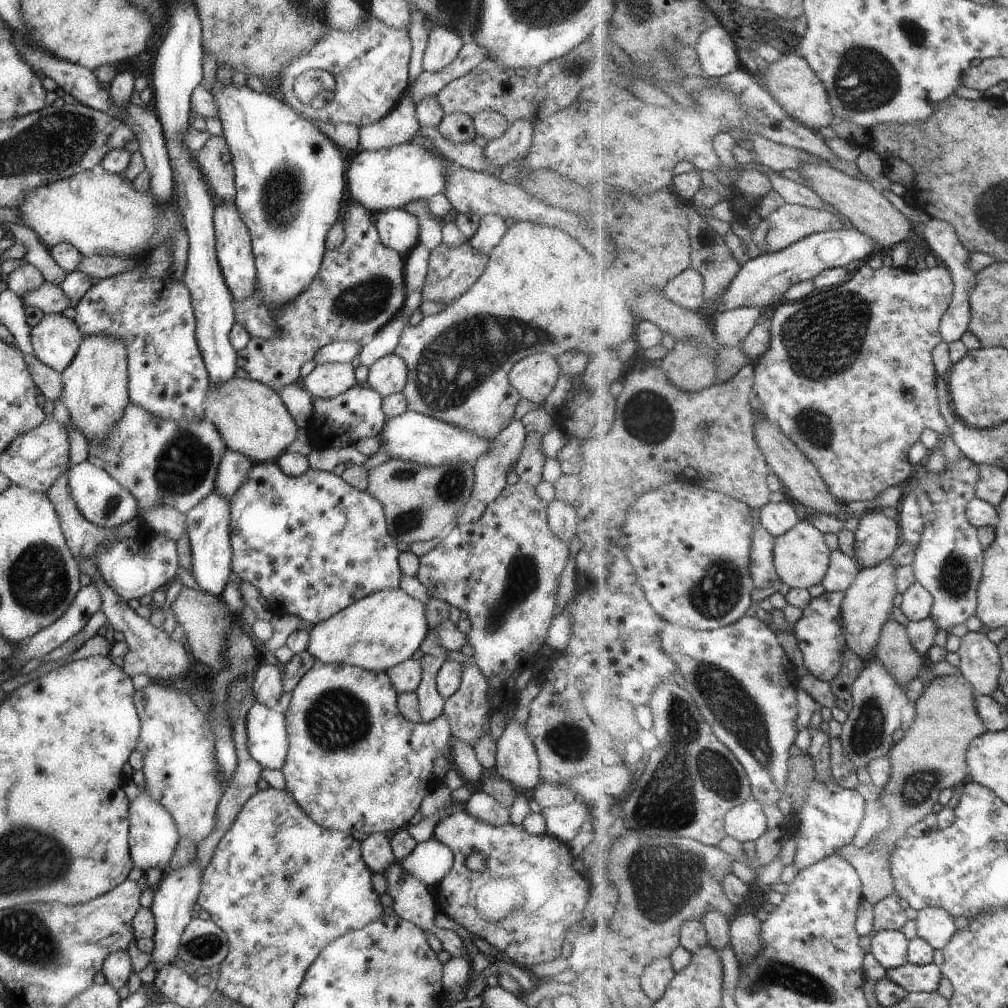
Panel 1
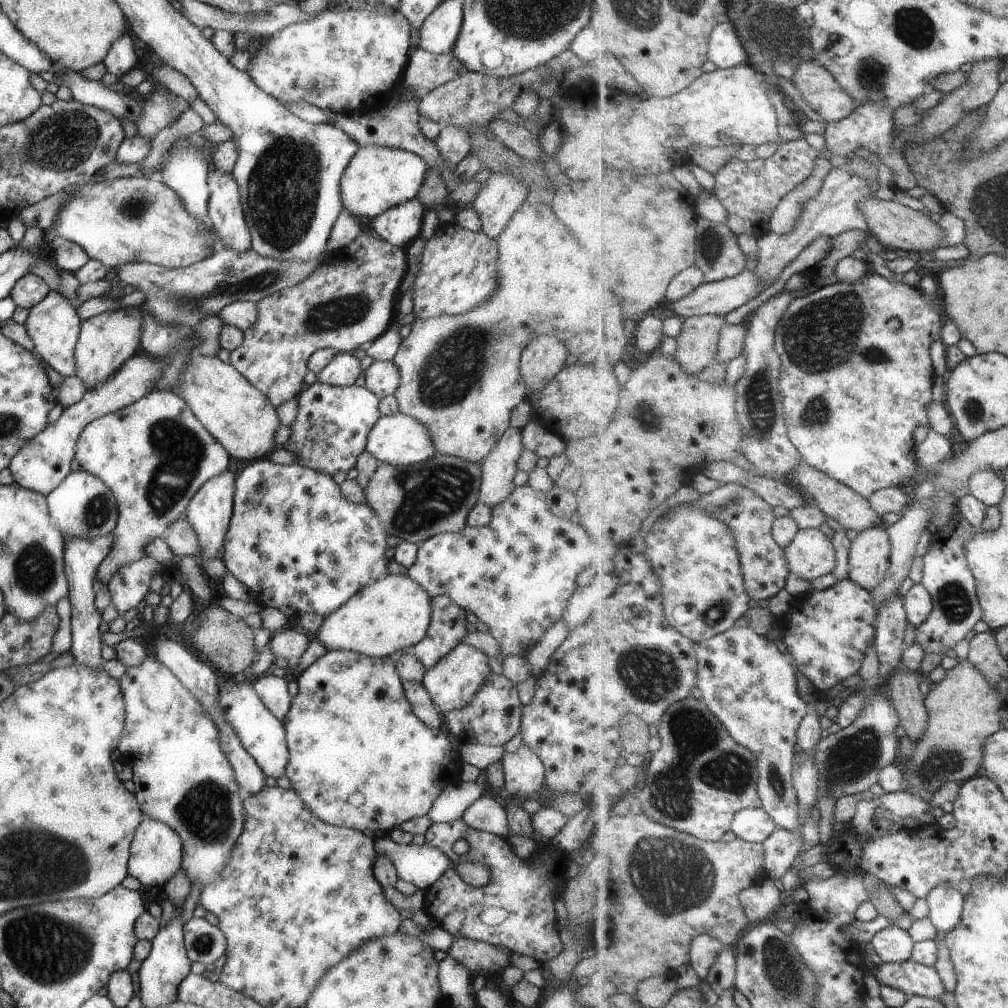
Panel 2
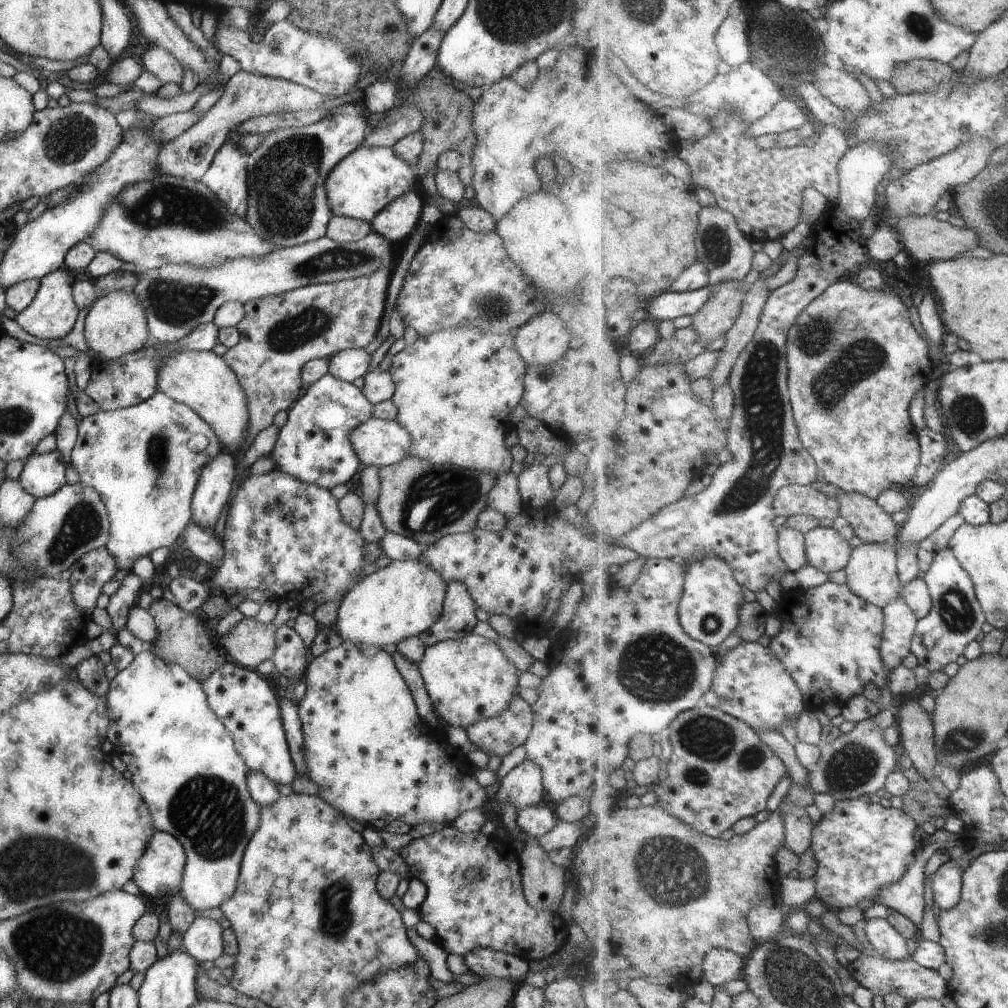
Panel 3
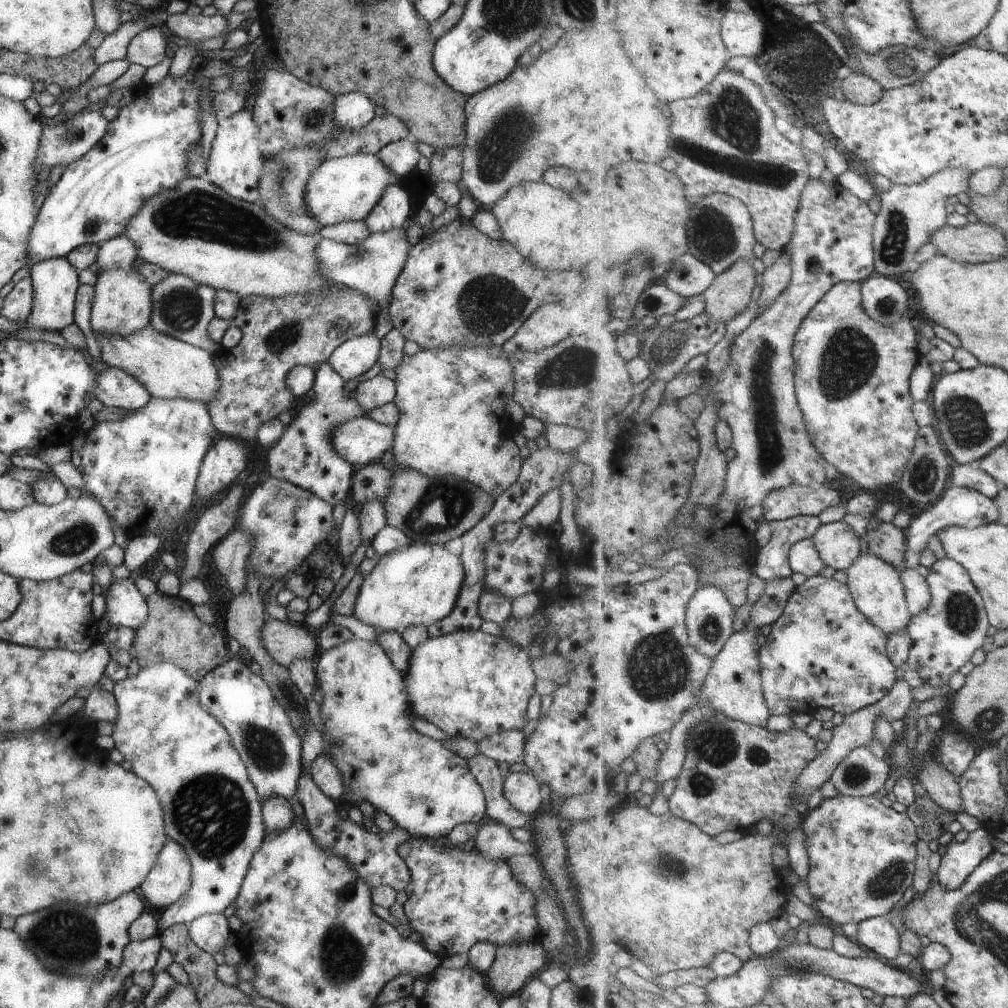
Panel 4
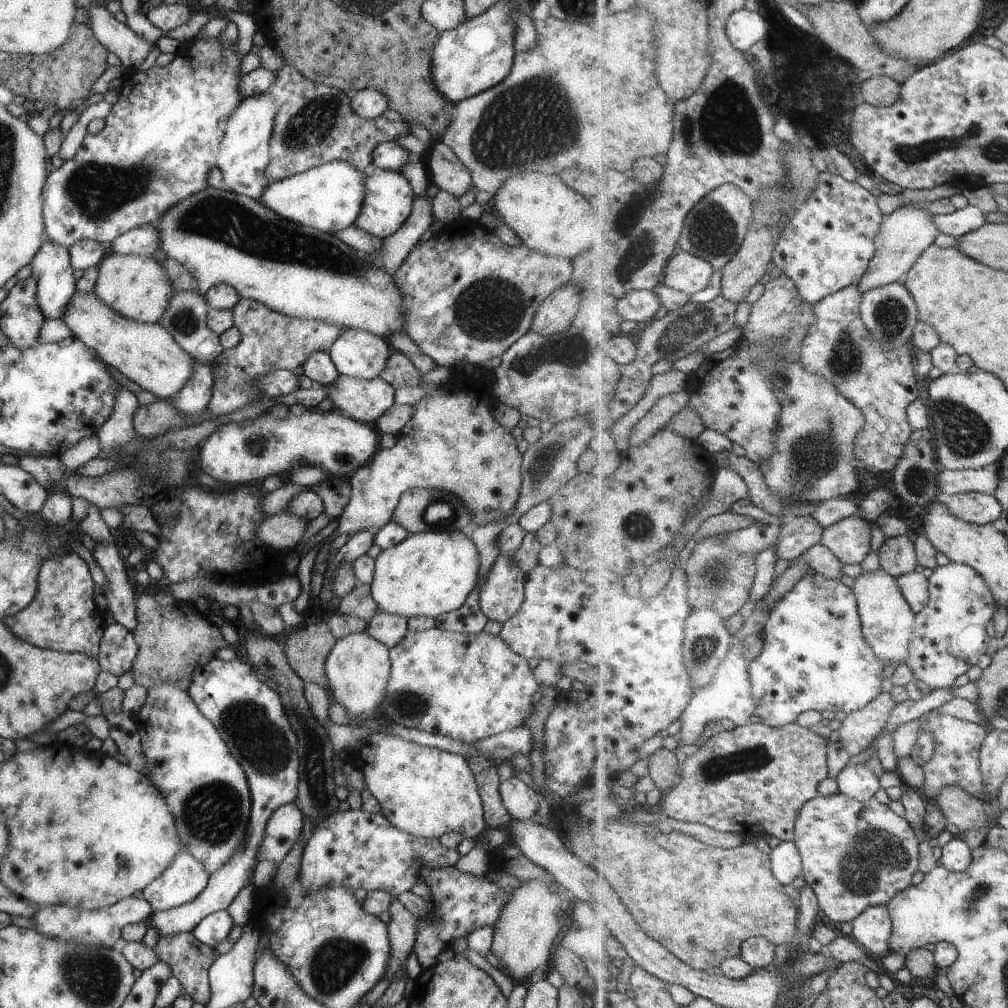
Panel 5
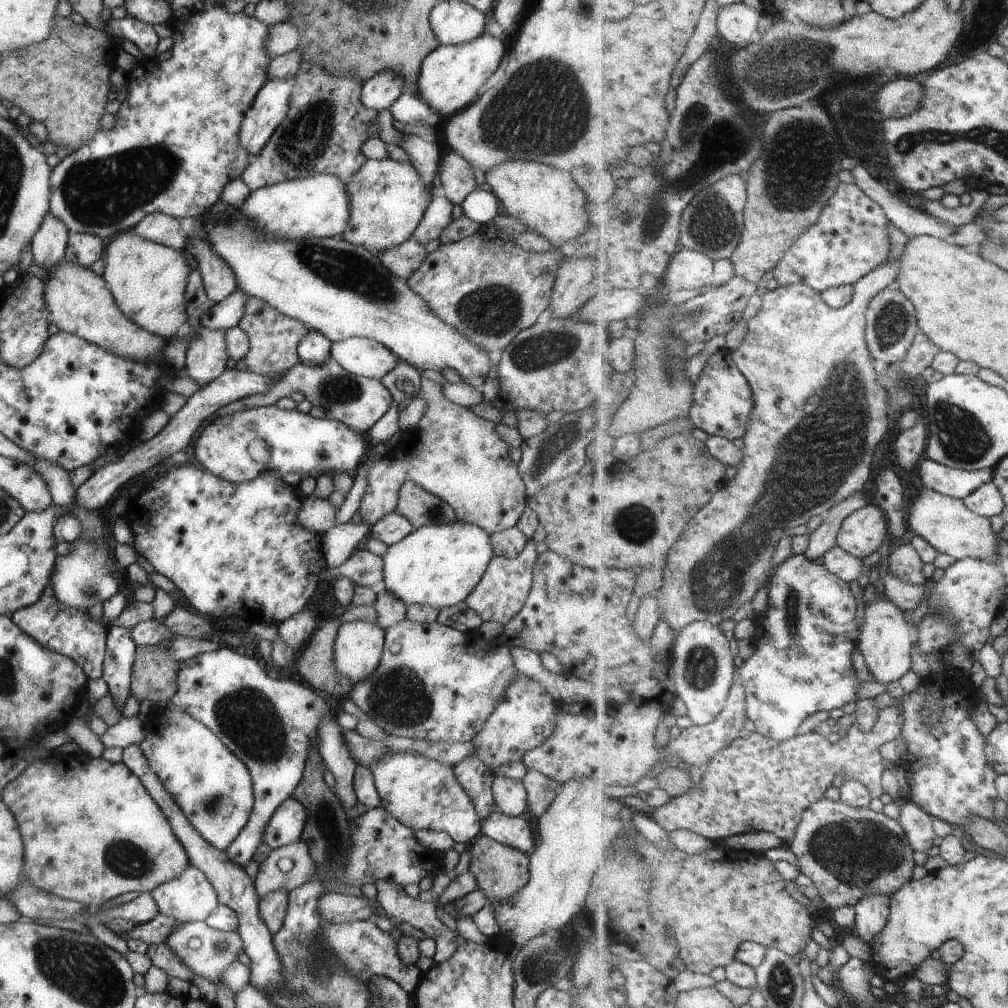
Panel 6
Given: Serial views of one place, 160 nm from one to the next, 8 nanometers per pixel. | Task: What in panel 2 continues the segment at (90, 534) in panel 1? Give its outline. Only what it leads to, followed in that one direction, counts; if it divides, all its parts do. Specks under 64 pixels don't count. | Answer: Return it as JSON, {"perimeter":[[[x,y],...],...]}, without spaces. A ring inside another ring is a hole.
{"perimeter":[[[103,535],[100,538],[87,539],[83,536],[70,537],[65,539],[63,572],[67,581],[68,594],[70,602],[70,634],[72,636],[69,648],[72,654],[73,662],[76,665],[83,665],[86,668],[94,669],[99,667],[103,660],[100,657],[100,634],[99,626],[100,612],[95,609],[93,598],[96,593],[98,583],[96,582],[96,570],[99,563],[107,556],[111,546],[111,535]]]}

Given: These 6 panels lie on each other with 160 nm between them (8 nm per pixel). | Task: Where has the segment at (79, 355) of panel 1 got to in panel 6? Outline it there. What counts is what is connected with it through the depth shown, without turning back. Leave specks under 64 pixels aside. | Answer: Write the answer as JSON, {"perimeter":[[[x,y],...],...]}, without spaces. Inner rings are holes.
{"perimeter":[[[127,230],[115,235],[107,244],[102,277],[129,321],[168,342],[186,324],[184,288],[192,266],[183,250],[151,242]]]}

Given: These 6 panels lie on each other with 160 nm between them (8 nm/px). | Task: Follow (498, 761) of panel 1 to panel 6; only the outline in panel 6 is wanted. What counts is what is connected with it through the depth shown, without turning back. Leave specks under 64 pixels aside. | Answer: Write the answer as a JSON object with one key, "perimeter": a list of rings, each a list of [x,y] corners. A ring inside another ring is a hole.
{"perimeter":[[[499,774],[492,780],[492,804],[495,810],[510,817],[525,812],[527,793],[521,779],[512,779]]]}

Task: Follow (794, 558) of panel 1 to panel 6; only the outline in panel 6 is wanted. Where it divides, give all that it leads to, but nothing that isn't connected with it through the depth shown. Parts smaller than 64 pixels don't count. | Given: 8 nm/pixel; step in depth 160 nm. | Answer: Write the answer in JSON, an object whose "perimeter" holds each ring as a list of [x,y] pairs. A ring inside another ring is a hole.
{"perimeter":[[[867,505],[843,521],[838,546],[861,559],[877,552],[887,536],[890,533],[886,514],[878,506]]]}

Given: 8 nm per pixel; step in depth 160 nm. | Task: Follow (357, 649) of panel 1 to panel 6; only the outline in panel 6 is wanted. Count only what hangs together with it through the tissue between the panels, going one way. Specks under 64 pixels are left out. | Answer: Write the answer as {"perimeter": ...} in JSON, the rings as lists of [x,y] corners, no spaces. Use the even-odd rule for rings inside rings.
{"perimeter":[[[447,521],[445,523],[427,523],[412,529],[399,542],[387,547],[382,558],[383,588],[404,604],[417,603],[436,608],[438,611],[445,607],[452,607],[461,602],[475,588],[487,563],[493,556],[490,535],[480,526],[461,521]]]}

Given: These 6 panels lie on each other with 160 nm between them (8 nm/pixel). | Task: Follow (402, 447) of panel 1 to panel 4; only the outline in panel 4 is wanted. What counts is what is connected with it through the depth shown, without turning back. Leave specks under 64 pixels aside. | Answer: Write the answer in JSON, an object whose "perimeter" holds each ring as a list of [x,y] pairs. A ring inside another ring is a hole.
{"perimeter":[[[361,415],[340,422],[331,432],[335,454],[355,469],[378,461],[393,439],[392,428]]]}

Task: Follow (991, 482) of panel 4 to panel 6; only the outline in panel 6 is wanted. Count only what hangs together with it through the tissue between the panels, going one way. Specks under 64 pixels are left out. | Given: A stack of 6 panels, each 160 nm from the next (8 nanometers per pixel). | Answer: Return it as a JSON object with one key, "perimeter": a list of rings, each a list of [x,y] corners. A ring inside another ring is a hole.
{"perimeter":[[[923,458],[918,464],[918,474],[923,486],[961,500],[969,497],[980,486],[991,482],[994,473],[994,469],[962,471],[927,458]]]}

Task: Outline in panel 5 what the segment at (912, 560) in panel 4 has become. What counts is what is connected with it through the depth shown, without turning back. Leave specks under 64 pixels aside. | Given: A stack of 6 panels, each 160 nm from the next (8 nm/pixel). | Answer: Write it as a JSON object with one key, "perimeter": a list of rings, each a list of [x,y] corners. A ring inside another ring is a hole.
{"perimeter":[[[980,492],[950,495],[941,493],[939,498],[943,506],[964,521],[976,525],[988,525],[1001,518],[1002,506],[995,495]]]}

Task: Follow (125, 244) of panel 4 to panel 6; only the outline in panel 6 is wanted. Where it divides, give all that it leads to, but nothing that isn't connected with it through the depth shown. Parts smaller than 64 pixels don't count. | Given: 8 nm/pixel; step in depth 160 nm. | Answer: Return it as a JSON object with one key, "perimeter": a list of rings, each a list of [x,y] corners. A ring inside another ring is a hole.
{"perimeter":[[[163,213],[145,215],[129,231],[141,238],[178,251],[185,245],[185,235],[179,225],[179,219]]]}

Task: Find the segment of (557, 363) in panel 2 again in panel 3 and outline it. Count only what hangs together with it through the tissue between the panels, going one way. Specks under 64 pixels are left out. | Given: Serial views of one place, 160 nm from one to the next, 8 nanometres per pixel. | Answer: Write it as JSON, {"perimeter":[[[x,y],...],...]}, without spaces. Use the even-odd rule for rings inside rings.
{"perimeter":[[[541,311],[525,321],[515,332],[514,349],[525,365],[555,362],[574,343],[570,325],[549,311]]]}

